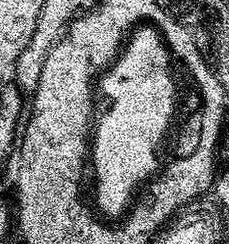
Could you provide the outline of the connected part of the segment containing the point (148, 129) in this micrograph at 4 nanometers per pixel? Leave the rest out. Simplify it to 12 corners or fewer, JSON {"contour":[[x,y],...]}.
{"contour":[[134,28],[121,99],[98,114],[94,206],[111,219],[160,170],[177,113],[173,58]]}

